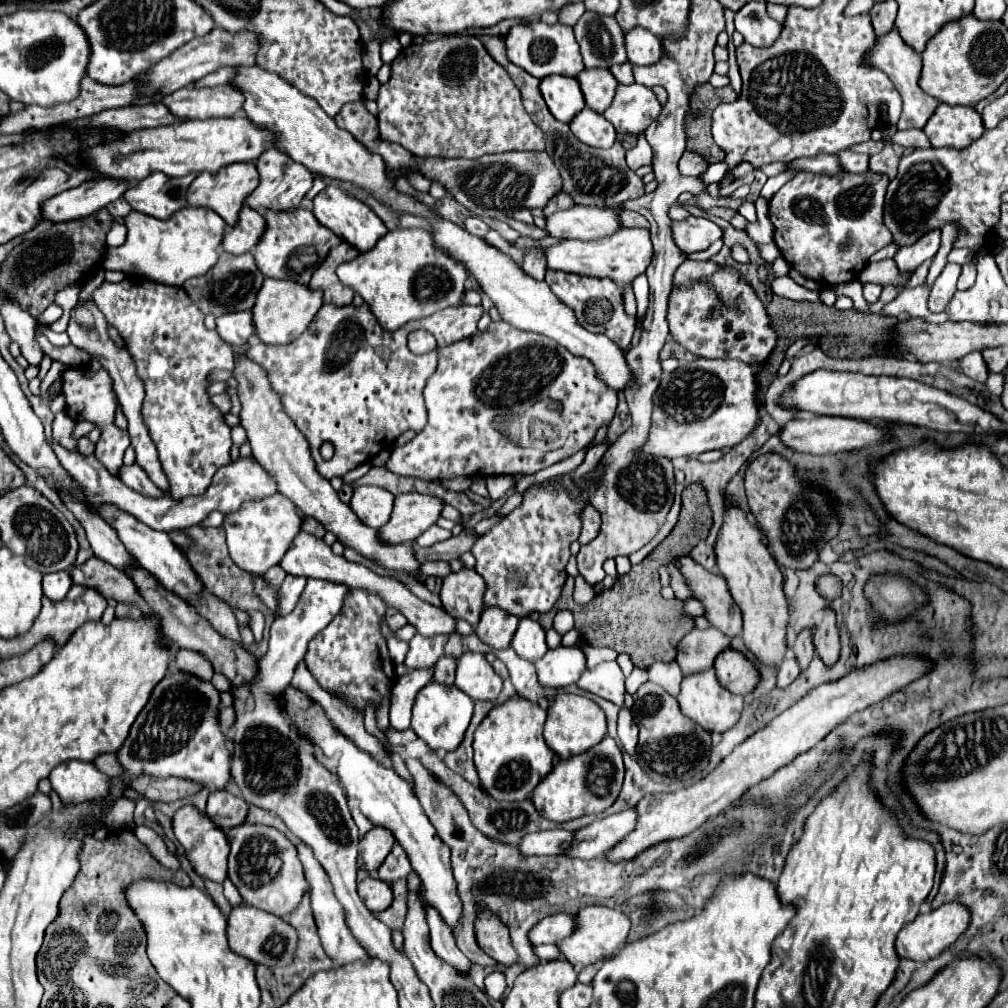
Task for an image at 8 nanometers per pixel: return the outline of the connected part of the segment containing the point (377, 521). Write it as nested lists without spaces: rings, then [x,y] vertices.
[[[368,485],[368,487],[356,487],[350,507],[358,515],[358,519],[374,529],[380,529],[390,521],[394,495],[382,487]]]

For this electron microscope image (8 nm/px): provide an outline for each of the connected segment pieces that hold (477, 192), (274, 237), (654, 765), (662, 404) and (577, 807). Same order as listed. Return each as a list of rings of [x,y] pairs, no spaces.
[[[362,101],[346,103],[334,119],[338,127],[362,139],[362,143],[366,143],[370,151],[378,151],[378,155],[386,159],[386,167],[390,167],[390,171],[394,171],[396,177],[402,177],[404,169],[416,169],[424,173],[428,179],[440,181],[458,203],[462,203],[468,211],[472,211],[478,217],[512,217],[512,213],[518,209],[534,209],[534,207],[544,209],[546,203],[562,191],[562,177],[558,169],[554,167],[552,159],[544,151],[540,153],[510,151],[502,155],[484,155],[482,159],[474,159],[474,161],[470,159],[418,159],[410,155],[410,151],[406,151],[398,143],[380,139],[378,121],[374,115],[366,111]]]
[[[298,209],[288,211],[286,215],[278,215],[276,211],[266,211],[266,231],[254,247],[254,259],[264,277],[272,279],[290,279],[302,285],[310,283],[310,277],[320,267],[320,263],[330,253],[330,247],[336,247],[342,239],[338,239],[330,229],[316,223],[312,211]]]
[[[646,681],[636,693],[634,693],[634,705],[632,705],[634,719],[640,727],[640,741],[636,747],[636,757],[642,767],[642,771],[656,783],[684,783],[696,777],[706,769],[710,763],[712,753],[712,739],[710,733],[692,719],[688,719],[680,707],[676,697],[672,697],[662,687]]]
[[[694,359],[684,361],[674,373],[662,375],[660,387],[654,393],[654,413],[652,427],[646,441],[644,451],[662,457],[678,457],[678,455],[700,455],[712,449],[732,449],[740,441],[744,441],[760,423],[760,401],[758,401],[758,381],[752,367],[740,359]]]
[[[606,735],[598,745],[584,751],[582,755],[558,759],[550,775],[546,775],[546,779],[542,779],[542,783],[538,783],[538,787],[534,789],[532,803],[542,817],[558,823],[578,819],[584,815],[598,815],[616,801],[622,789],[622,781],[624,763],[620,747],[610,735]]]

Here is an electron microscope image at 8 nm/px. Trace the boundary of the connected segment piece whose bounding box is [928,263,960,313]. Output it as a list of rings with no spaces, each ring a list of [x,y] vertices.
[[[946,263],[946,267],[940,273],[940,277],[932,285],[932,293],[930,293],[930,299],[928,299],[930,311],[940,313],[940,311],[946,309],[948,301],[952,299],[952,295],[956,291],[956,279],[958,279],[958,275],[960,275],[960,265]]]

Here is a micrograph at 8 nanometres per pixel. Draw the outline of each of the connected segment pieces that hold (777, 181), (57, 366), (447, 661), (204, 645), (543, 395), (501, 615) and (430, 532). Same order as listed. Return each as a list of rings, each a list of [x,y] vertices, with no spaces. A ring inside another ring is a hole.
[[[788,169],[788,171],[784,171],[784,173],[780,173],[780,175],[774,175],[774,177],[770,177],[768,181],[766,181],[766,185],[762,187],[762,197],[766,197],[766,199],[772,199],[772,195],[786,183],[786,181],[790,181],[796,172]]]
[[[53,361],[44,380],[40,384],[40,390],[43,395],[47,393],[47,390],[53,383],[53,381],[61,377],[61,374],[64,371],[64,369],[66,369],[66,366],[64,364],[58,361]]]
[[[442,657],[434,665],[434,681],[442,685],[454,685],[454,673],[456,673],[456,659],[454,657]]]
[[[132,567],[128,575],[134,581],[138,593],[148,603],[148,607],[152,611],[158,611],[160,615],[166,615],[166,635],[170,635],[170,641],[174,645],[184,647],[184,649],[194,649],[194,651],[200,651],[202,655],[206,655],[208,661],[214,665],[214,671],[224,673],[226,677],[230,677],[232,685],[236,685],[236,687],[238,685],[248,685],[252,681],[252,677],[258,673],[258,667],[256,667],[254,657],[248,651],[244,651],[238,643],[234,643],[234,641],[218,635],[210,627],[210,623],[196,613],[194,607],[190,607],[188,603],[184,603],[176,593],[168,591],[166,587],[162,587],[162,583],[154,575],[150,575],[150,571],[146,571],[142,567]],[[236,677],[240,677],[240,679],[236,679]]]
[[[492,321],[486,331],[476,331],[472,337],[456,341],[446,347],[438,347],[438,367],[424,387],[424,399],[428,409],[426,427],[404,447],[392,451],[388,469],[396,475],[410,475],[426,481],[442,477],[490,477],[490,475],[514,475],[514,473],[536,473],[552,463],[558,463],[576,451],[584,449],[602,425],[610,425],[618,397],[594,375],[588,359],[570,355],[564,347],[558,347],[554,339],[538,333],[526,333],[510,327],[504,321]],[[538,401],[560,403],[560,419],[568,429],[568,437],[562,447],[542,451],[536,447],[522,447],[512,443],[496,431],[496,419],[506,415],[522,415],[530,405]]]
[[[486,607],[476,627],[476,635],[494,649],[506,649],[510,647],[518,621],[520,619],[508,615],[508,611],[502,611],[498,607]]]
[[[434,525],[434,527],[430,527],[430,529],[426,529],[416,541],[418,541],[418,545],[420,547],[430,547],[435,543],[444,541],[450,537],[452,533],[450,531],[446,531],[446,529],[442,529],[442,527],[438,527],[438,525]]]

